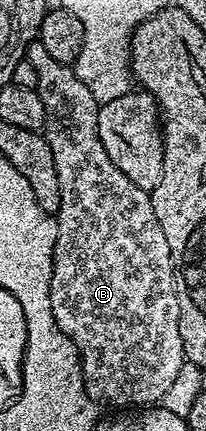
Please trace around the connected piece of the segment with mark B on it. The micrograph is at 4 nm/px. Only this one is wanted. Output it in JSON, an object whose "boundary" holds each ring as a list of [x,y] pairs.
{"boundary":[[[34,43],[27,49],[25,57],[37,70],[38,94],[41,102],[45,102],[45,122],[41,129],[49,142],[49,150],[53,150],[53,162],[57,162],[57,182],[61,182],[61,206],[57,213],[59,221],[59,233],[53,250],[53,274],[51,275],[51,289],[49,290],[49,302],[53,310],[53,318],[57,326],[71,339],[73,346],[79,351],[79,365],[83,367],[83,381],[89,398],[100,406],[108,404],[111,410],[135,410],[140,406],[155,406],[163,401],[165,392],[180,373],[185,361],[183,355],[183,343],[181,342],[181,330],[179,329],[179,303],[175,293],[175,267],[169,254],[169,242],[165,242],[165,234],[161,230],[161,222],[157,222],[157,214],[153,214],[153,202],[150,191],[125,178],[121,170],[105,154],[105,146],[101,146],[101,138],[97,130],[97,118],[101,105],[89,94],[89,86],[77,78],[74,67],[69,64],[59,64],[45,50],[41,43]]]}

